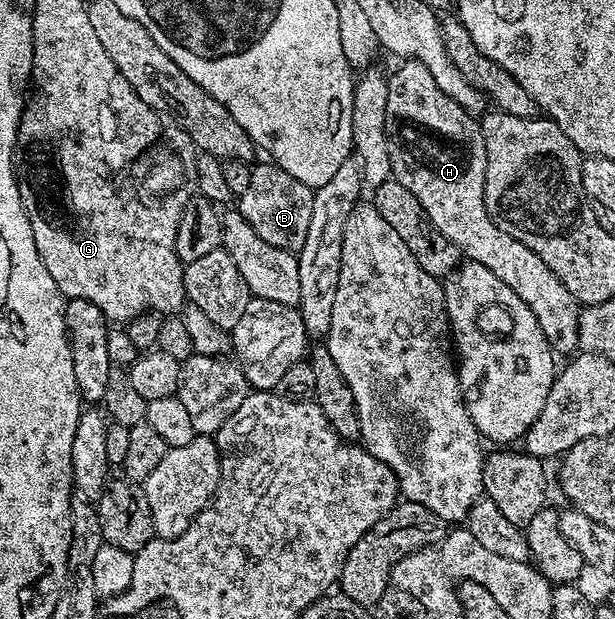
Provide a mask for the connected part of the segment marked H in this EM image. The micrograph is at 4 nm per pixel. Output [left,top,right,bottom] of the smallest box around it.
[386,60,580,355]

